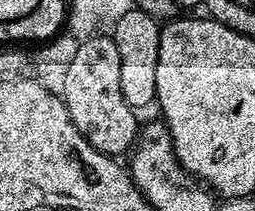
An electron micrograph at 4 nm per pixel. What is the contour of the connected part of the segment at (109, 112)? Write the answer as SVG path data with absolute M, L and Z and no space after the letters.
M96 34L85 40L74 56L64 65L65 77L61 80L59 95L71 114L71 122L103 154L121 158L137 142L138 113L123 98L119 86L119 46L115 46L112 35Z

